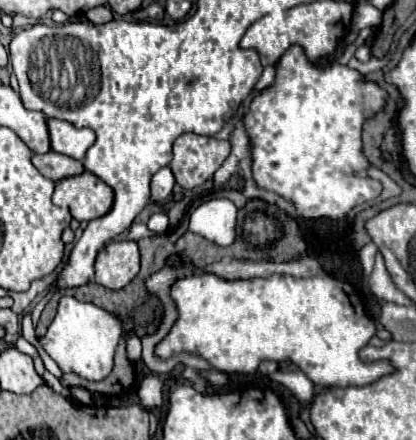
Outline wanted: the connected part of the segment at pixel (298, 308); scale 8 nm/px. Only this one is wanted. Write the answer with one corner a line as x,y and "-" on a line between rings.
203,273
177,281
171,295
177,301
179,319
165,341
157,345
159,357
167,359
189,351
227,373
253,373
265,359
291,359
315,385
335,387
363,387
395,371
387,361
363,363
359,359
359,349
375,335
375,323
367,317
355,289
331,275
223,281

